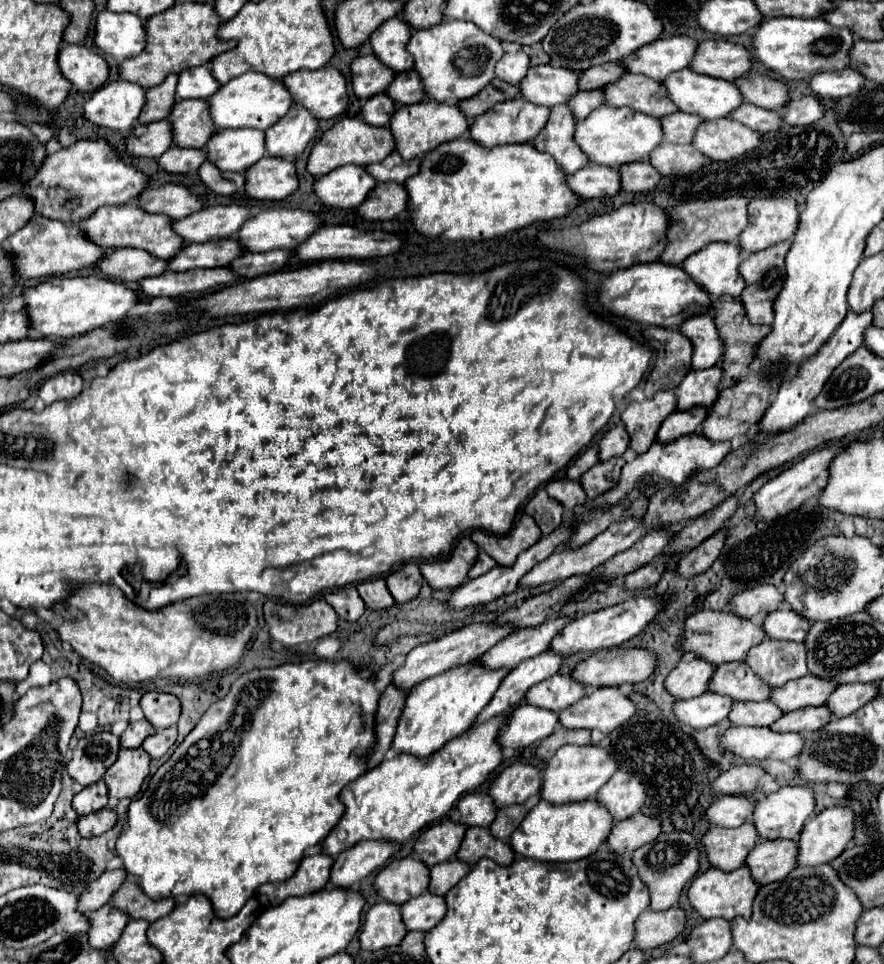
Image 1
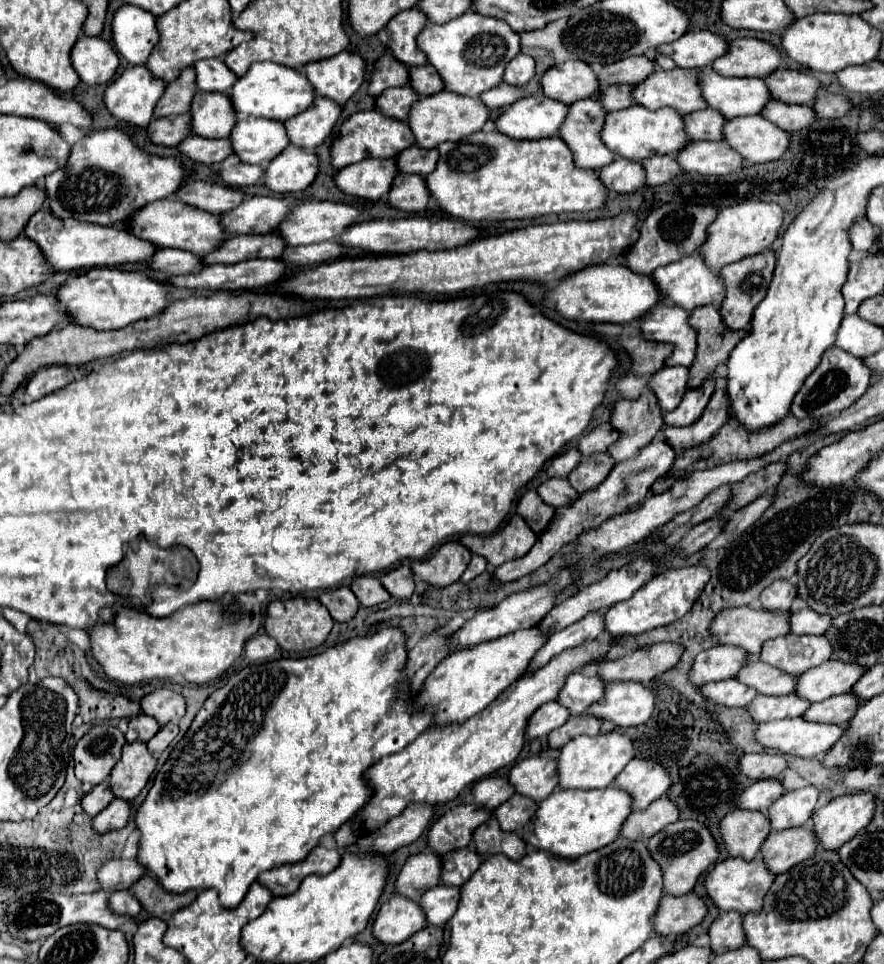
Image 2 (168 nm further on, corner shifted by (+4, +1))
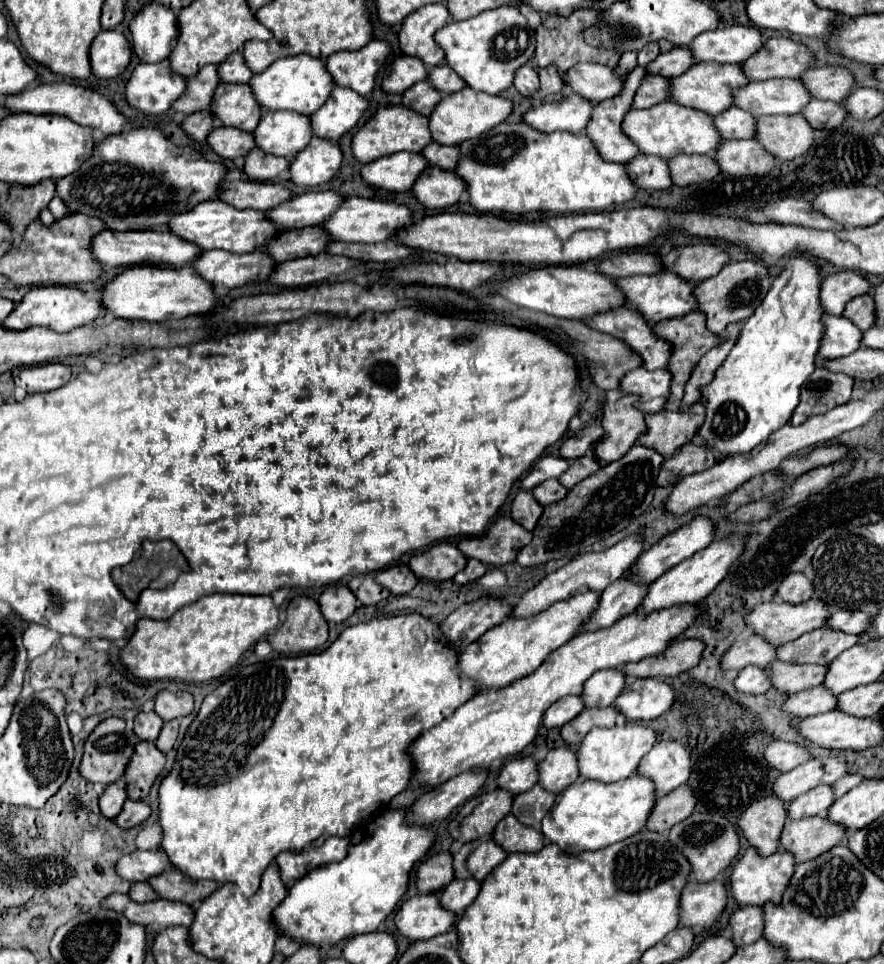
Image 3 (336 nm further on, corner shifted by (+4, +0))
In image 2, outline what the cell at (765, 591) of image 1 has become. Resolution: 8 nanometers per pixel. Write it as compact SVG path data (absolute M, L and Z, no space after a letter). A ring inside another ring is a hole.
M777 579L761 593L761 605L769 611L789 611L791 601L797 597L797 587L787 579Z

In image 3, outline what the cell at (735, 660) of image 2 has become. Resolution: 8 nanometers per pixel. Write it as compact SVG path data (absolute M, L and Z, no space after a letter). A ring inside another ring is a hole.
M747 636L733 642L733 646L721 656L721 670L741 670L745 666L769 666L775 662L775 648L761 636Z

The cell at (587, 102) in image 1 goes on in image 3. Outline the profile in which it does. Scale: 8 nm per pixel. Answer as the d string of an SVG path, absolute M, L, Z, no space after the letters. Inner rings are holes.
M645 76L641 80L641 86L635 92L633 108L651 108L653 104L659 104L667 98L669 80L663 76Z

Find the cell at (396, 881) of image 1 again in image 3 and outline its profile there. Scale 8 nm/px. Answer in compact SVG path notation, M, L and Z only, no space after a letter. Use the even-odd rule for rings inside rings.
M439 852L425 858L417 868L415 886L419 894L433 894L443 890L453 880L453 858L449 852Z

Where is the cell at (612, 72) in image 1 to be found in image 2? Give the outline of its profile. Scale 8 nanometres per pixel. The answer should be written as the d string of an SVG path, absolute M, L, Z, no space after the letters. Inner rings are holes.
M645 55L623 59L623 63L611 63L599 71L599 81L601 85L615 85L615 83L641 83L645 81L651 71L657 69L657 63L651 61Z

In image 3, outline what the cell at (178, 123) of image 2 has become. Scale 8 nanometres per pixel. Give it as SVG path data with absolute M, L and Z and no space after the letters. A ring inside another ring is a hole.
M201 110L201 112L195 112L191 116L187 116L183 122L181 122L181 130L195 142L195 144L203 144L209 130L213 128L213 116L211 112L207 110Z

